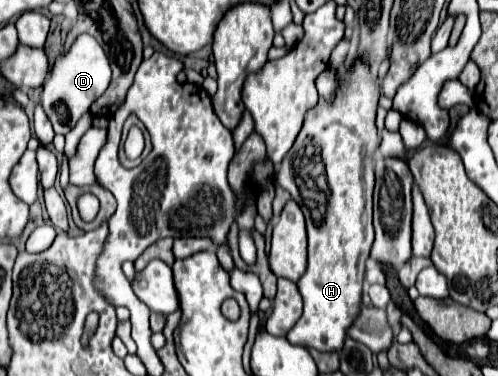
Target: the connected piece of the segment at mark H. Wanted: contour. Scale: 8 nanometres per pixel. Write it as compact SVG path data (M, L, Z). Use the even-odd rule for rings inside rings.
M351 60L349 66L343 72L339 72L339 78L341 86L335 94L333 104L325 104L325 100L319 100L317 110L313 110L313 114L309 114L309 118L305 120L305 126L301 128L297 142L293 144L293 148L289 150L277 172L277 182L291 194L291 198L303 210L309 236L307 270L297 280L297 288L303 298L303 316L297 320L297 324L289 330L285 338L291 344L313 346L319 352L339 352L347 338L347 330L351 328L361 310L365 260L369 258L369 250L373 244L373 224L371 224L373 184L375 184L373 152L381 142L379 132L375 128L377 100L381 94L375 70L367 62ZM315 210L325 210L321 222L313 218Z

